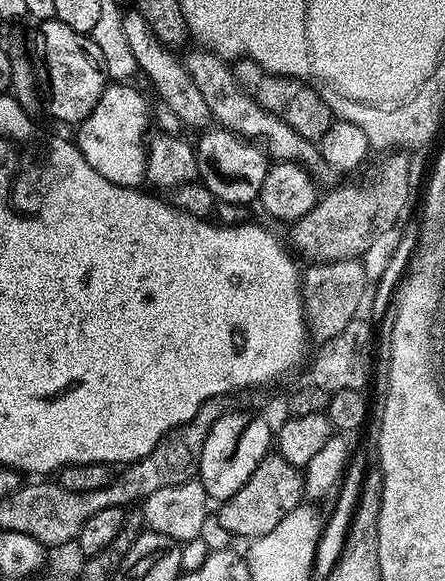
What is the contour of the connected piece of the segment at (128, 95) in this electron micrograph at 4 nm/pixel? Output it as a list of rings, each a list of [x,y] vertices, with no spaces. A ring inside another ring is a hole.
[[[116,83],[105,86],[104,91],[98,97],[94,109],[79,124],[80,132],[74,136],[74,142],[79,147],[82,157],[106,181],[110,181],[119,187],[139,188],[146,179],[146,165],[148,157],[146,154],[146,138],[144,134],[148,131],[148,103],[142,96],[136,95],[132,87],[127,87],[124,83]]]

